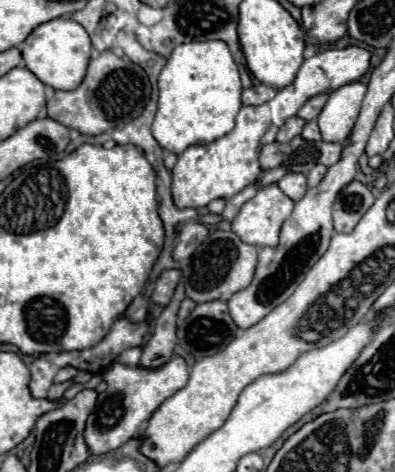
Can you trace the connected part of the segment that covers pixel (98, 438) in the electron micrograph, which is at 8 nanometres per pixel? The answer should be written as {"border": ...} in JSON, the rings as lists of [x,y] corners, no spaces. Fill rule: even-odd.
{"border":[[[174,356],[168,364],[160,368],[144,368],[144,366],[128,366],[128,364],[112,364],[104,372],[104,380],[108,384],[106,392],[98,394],[96,408],[90,412],[84,438],[92,454],[100,456],[110,450],[120,448],[130,438],[134,438],[144,424],[152,418],[152,412],[174,396],[188,382],[188,366],[182,356]]]}

